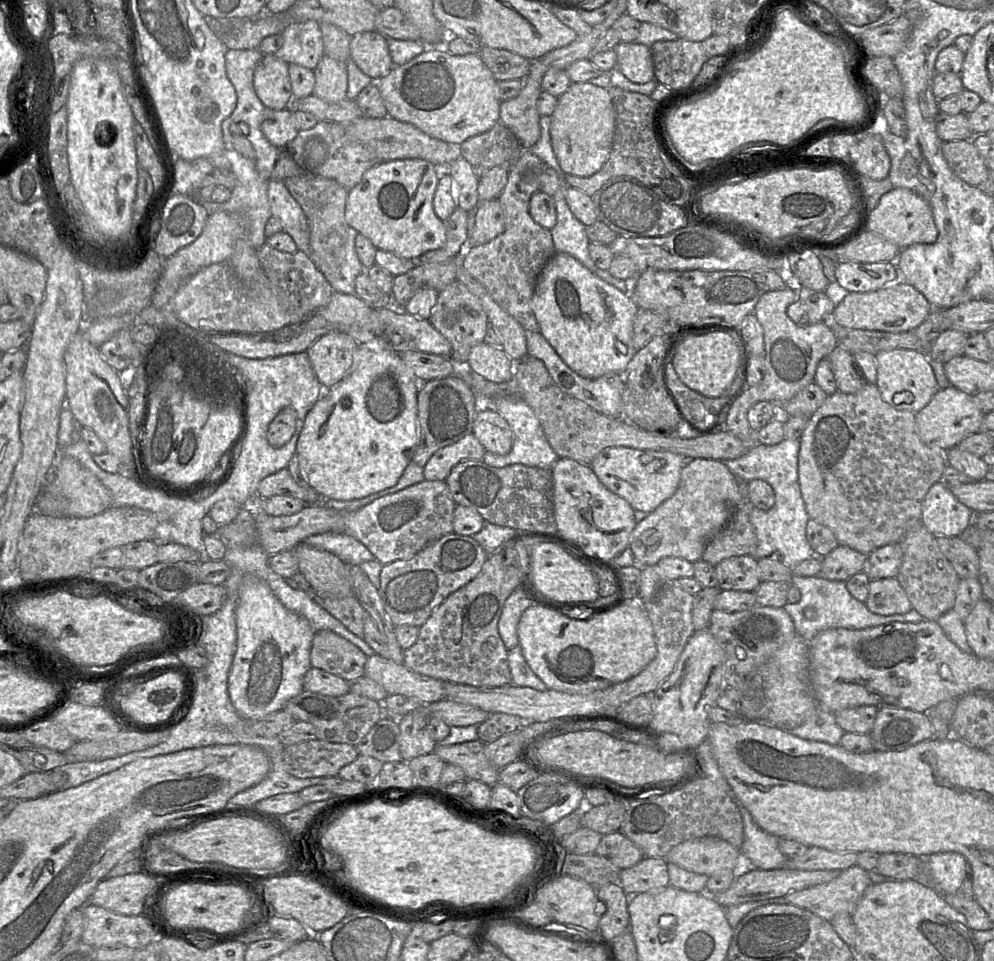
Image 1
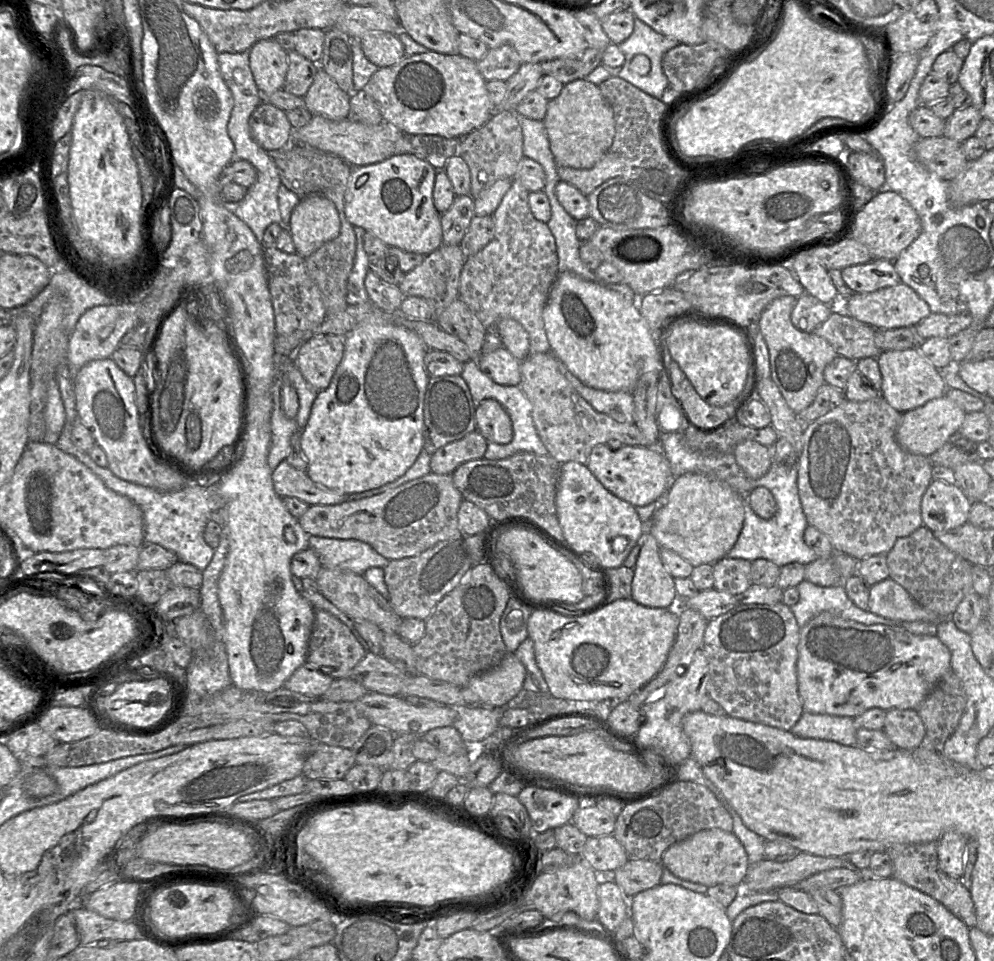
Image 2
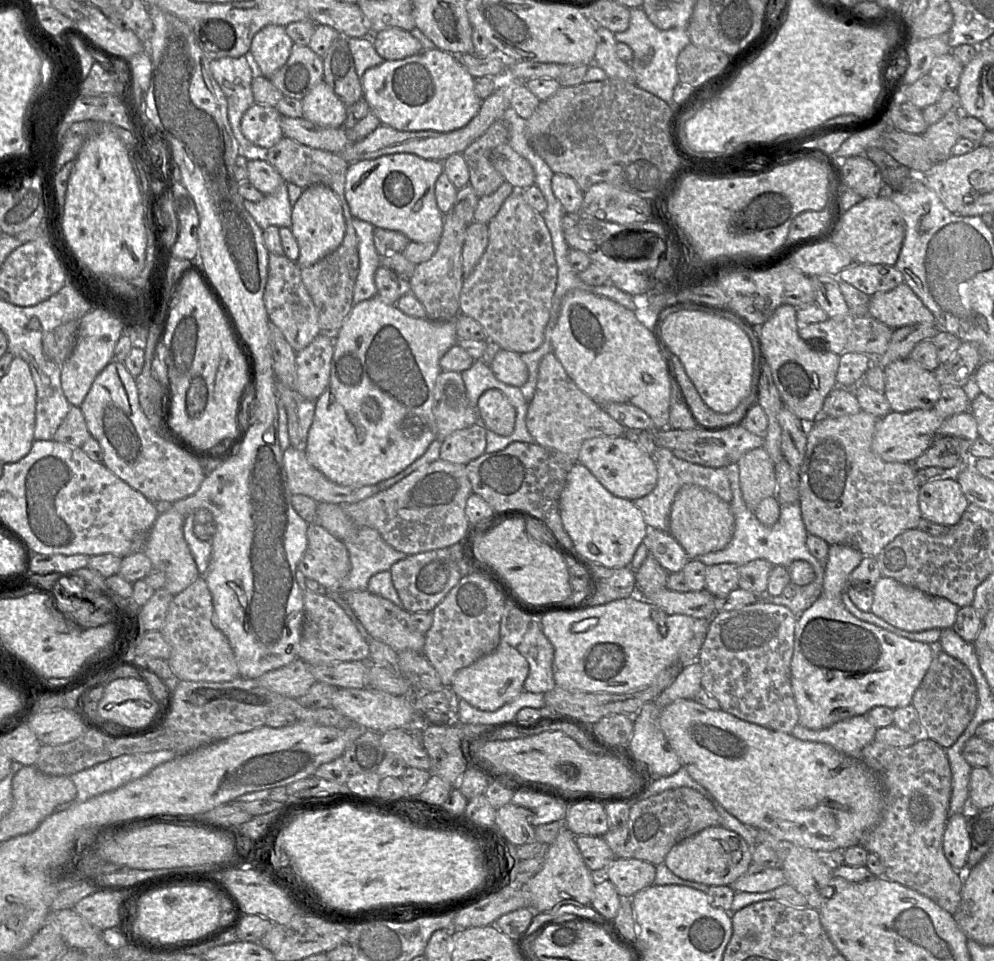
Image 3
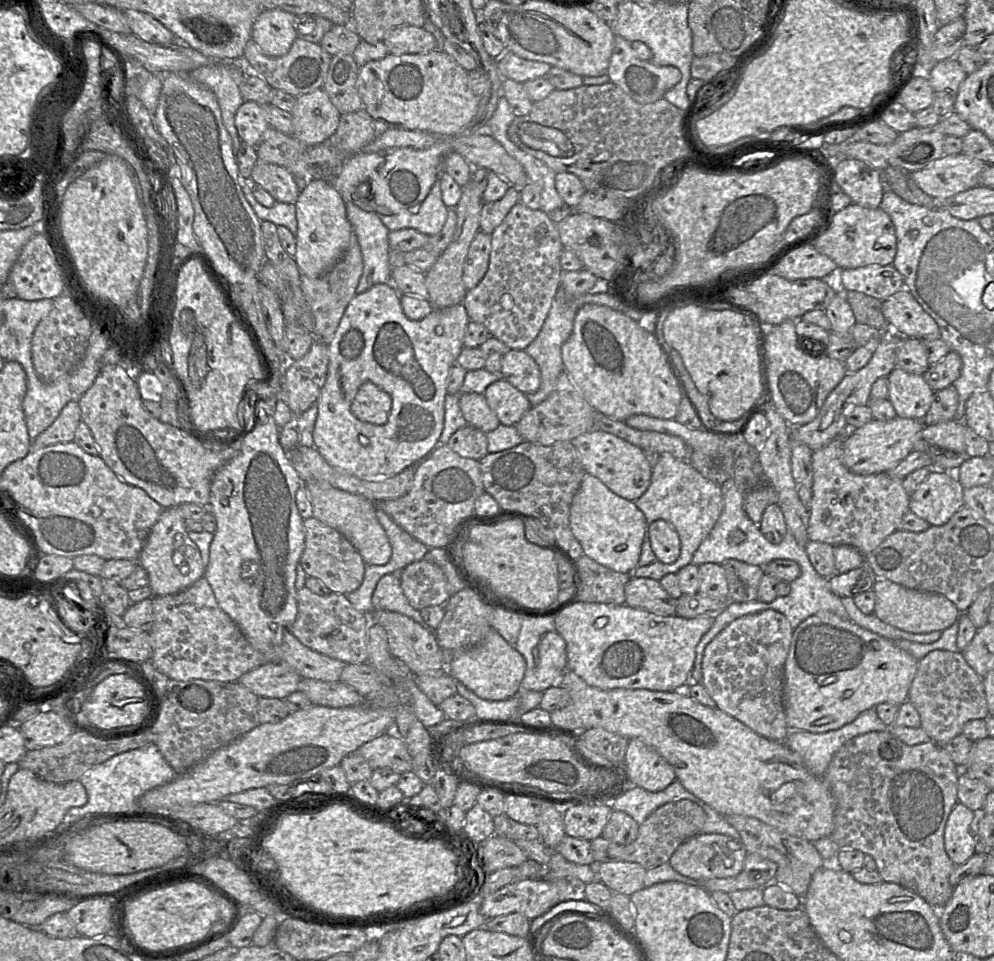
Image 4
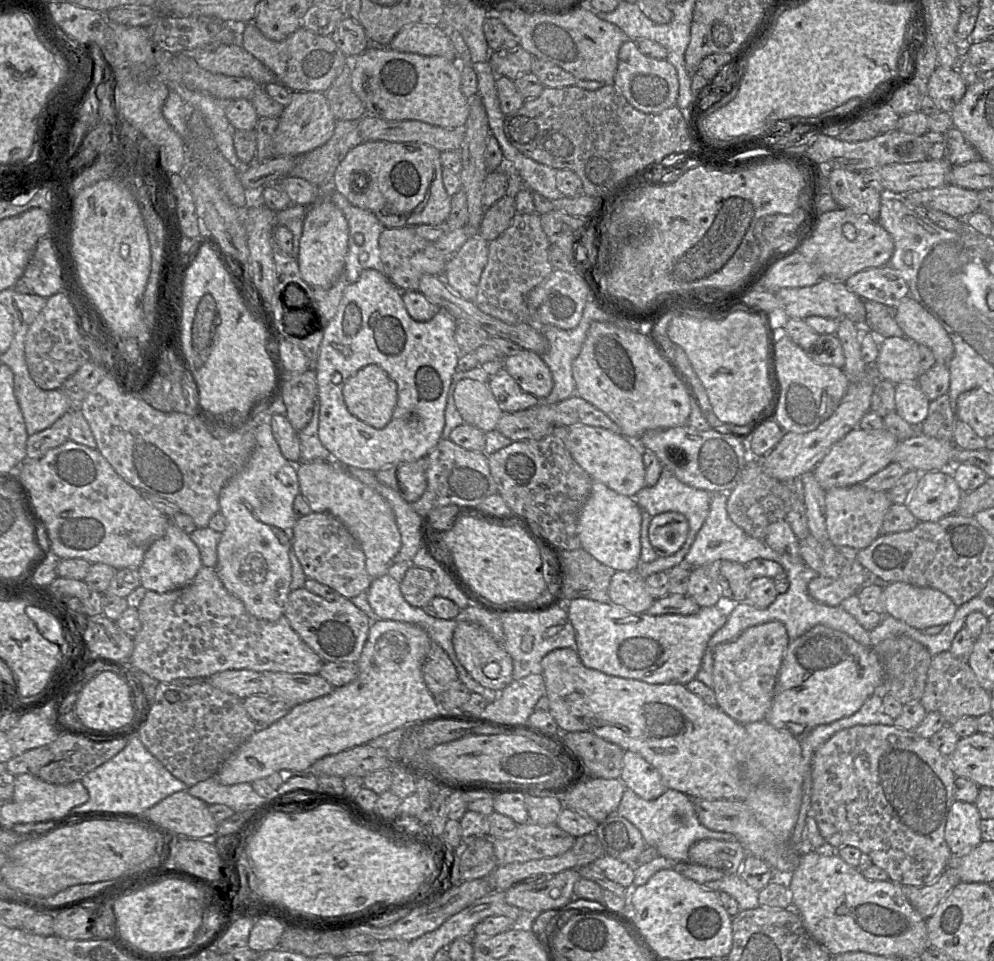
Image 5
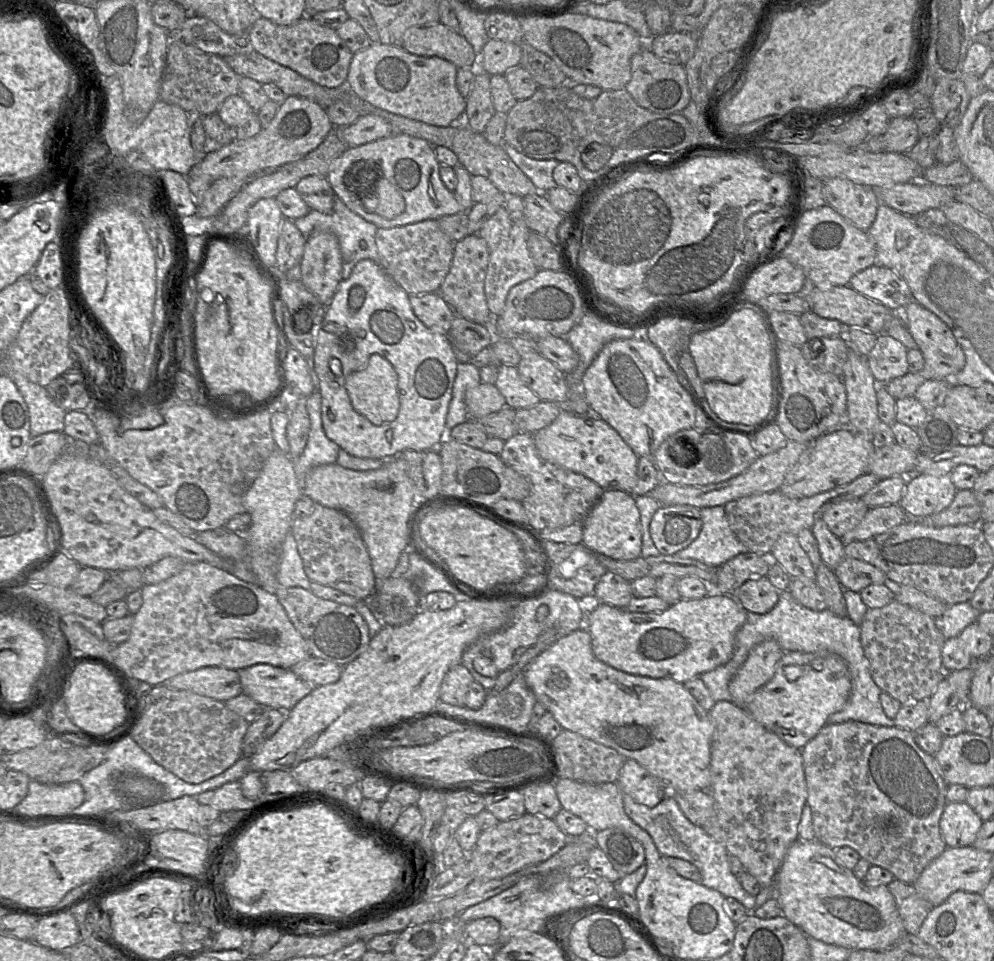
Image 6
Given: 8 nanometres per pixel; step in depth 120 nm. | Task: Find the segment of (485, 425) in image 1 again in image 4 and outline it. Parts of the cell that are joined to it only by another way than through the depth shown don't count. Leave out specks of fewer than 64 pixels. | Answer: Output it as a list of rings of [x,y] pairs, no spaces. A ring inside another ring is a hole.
[[[504,378],[490,384],[484,396],[500,424],[505,426],[515,426],[531,408],[526,394],[516,389]]]

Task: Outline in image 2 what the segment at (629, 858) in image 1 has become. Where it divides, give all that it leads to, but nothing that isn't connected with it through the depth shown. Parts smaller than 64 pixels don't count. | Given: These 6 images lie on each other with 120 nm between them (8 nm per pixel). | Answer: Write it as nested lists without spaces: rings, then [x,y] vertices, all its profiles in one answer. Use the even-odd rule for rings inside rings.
[[[612,834],[588,837],[582,857],[595,871],[615,871],[629,860],[625,849]]]

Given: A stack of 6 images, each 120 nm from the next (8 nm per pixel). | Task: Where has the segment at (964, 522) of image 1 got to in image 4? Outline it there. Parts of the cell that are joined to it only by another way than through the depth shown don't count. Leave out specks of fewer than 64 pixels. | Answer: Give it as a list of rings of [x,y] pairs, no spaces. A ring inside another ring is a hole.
[[[931,470],[910,495],[910,511],[930,525],[942,526],[964,507],[964,489],[955,473]]]

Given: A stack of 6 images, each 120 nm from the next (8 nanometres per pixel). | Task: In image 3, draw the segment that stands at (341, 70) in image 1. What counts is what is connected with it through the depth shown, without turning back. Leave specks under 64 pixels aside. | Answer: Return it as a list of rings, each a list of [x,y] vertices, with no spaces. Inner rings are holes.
[[[323,80],[301,99],[301,104],[302,117],[316,125],[340,128],[346,120],[347,106]]]

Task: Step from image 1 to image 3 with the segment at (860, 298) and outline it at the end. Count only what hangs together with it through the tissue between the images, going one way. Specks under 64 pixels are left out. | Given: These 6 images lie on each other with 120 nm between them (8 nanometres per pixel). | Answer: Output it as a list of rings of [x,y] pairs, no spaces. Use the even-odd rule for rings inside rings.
[[[904,282],[889,292],[872,295],[869,316],[892,329],[922,323],[936,324],[933,313]]]

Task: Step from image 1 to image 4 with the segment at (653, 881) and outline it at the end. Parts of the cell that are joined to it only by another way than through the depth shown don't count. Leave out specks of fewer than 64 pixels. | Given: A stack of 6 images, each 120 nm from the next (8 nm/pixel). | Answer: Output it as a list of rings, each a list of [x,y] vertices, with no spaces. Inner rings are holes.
[[[612,861],[600,865],[600,879],[612,892],[631,896],[645,888],[646,869],[638,863]]]

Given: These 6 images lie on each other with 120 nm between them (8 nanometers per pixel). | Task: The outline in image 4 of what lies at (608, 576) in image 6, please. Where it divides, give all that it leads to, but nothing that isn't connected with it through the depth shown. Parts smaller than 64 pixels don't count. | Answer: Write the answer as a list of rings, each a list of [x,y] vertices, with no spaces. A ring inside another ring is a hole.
[[[631,577],[625,586],[625,604],[661,616],[676,615],[677,599],[672,598],[659,581]]]

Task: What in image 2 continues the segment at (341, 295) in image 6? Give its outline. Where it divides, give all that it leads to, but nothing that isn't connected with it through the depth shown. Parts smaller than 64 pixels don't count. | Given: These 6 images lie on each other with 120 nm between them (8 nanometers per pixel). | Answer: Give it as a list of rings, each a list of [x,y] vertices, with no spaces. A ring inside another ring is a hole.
[[[366,324],[357,325],[352,331],[343,337],[344,354],[329,386],[317,392],[312,404],[310,415],[306,426],[300,431],[300,446],[307,461],[307,475],[315,483],[334,490],[336,492],[350,495],[379,488],[392,482],[405,474],[413,465],[423,449],[423,423],[424,423],[424,397],[429,382],[429,375],[424,365],[424,358],[429,351],[427,345],[415,332],[394,324]]]

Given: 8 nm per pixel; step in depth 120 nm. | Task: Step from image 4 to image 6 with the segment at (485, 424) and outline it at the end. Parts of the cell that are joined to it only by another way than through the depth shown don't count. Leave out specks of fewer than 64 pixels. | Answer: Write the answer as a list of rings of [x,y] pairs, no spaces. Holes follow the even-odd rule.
[[[480,383],[465,392],[469,419],[480,419],[501,411],[506,406],[504,396],[494,384]]]

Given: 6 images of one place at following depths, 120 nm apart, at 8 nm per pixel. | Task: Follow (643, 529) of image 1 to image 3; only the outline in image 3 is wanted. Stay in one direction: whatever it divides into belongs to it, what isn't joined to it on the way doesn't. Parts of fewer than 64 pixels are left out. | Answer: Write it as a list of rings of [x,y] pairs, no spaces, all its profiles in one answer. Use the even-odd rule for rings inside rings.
[[[685,485],[671,506],[668,532],[677,540],[689,559],[724,549],[732,540],[735,518],[730,503],[697,485]]]

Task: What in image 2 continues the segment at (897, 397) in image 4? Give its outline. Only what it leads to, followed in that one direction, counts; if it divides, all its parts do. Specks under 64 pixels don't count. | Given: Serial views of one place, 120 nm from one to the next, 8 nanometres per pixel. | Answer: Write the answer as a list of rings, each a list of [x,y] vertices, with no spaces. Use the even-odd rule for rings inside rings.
[[[919,348],[880,352],[877,361],[882,375],[880,394],[901,413],[913,410],[932,399],[945,395],[948,389],[942,371],[927,359]]]

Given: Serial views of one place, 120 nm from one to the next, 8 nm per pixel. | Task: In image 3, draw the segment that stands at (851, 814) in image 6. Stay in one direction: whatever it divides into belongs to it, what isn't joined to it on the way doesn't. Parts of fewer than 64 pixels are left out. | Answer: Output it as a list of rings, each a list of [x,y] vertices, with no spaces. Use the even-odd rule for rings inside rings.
[[[924,736],[905,748],[873,740],[861,750],[859,759],[878,779],[883,799],[880,821],[863,834],[859,845],[880,858],[885,869],[884,877],[928,897],[953,916],[961,903],[963,875],[950,865],[943,852],[943,836],[949,819],[952,792],[952,774],[946,749]]]

